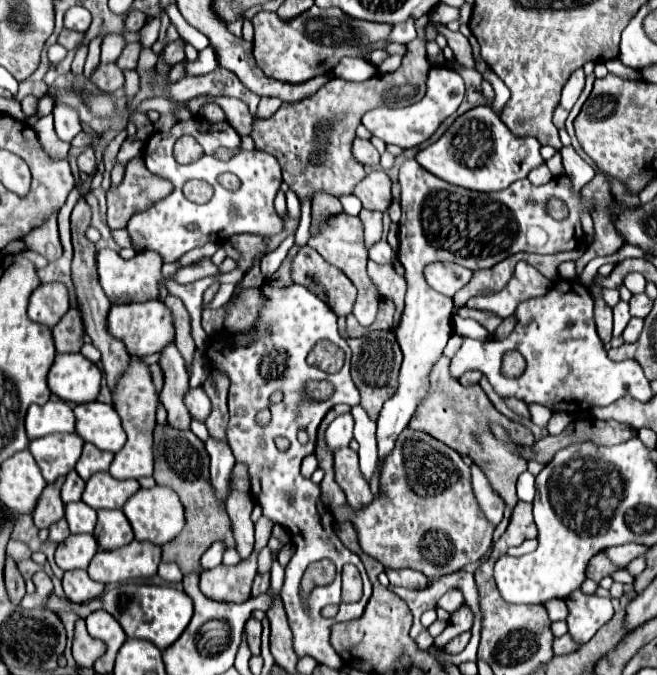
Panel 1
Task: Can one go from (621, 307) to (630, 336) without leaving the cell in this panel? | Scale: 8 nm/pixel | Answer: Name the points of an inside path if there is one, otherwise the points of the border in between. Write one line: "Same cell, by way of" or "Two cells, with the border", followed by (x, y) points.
Two cells, with the border (622, 335), (623, 331), (625, 330), (625, 327), (627, 326), (627, 323), (629, 323), (629, 321), (632, 318)

